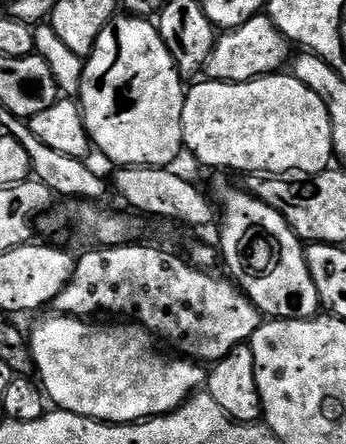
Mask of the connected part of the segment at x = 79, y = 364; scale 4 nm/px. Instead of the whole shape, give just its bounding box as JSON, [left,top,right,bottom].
[28,314,207,424]

